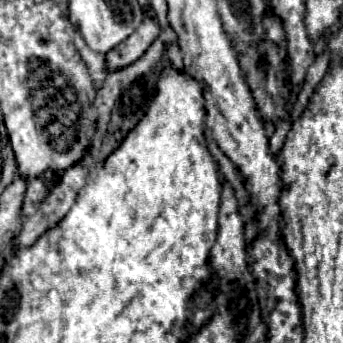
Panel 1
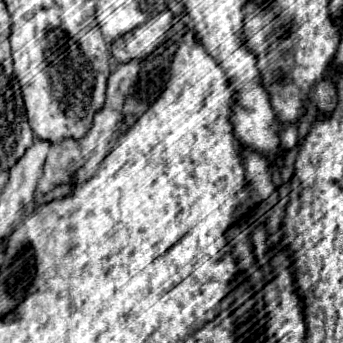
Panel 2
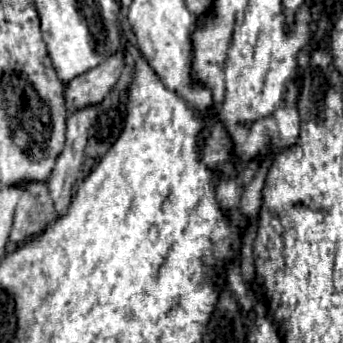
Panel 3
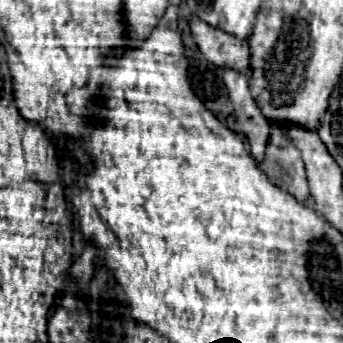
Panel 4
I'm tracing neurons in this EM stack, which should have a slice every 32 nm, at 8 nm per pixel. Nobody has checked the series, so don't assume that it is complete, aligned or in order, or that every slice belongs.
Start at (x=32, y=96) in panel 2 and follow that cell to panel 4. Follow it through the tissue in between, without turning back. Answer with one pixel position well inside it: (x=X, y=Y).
(x=295, y=53)

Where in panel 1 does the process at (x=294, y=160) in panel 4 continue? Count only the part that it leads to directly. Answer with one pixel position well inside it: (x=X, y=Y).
(x=37, y=191)

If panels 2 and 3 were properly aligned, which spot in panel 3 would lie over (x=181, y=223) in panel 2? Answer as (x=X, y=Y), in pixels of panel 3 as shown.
(x=154, y=259)

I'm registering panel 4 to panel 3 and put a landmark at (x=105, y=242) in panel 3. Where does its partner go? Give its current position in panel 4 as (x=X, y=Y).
(x=218, y=197)

